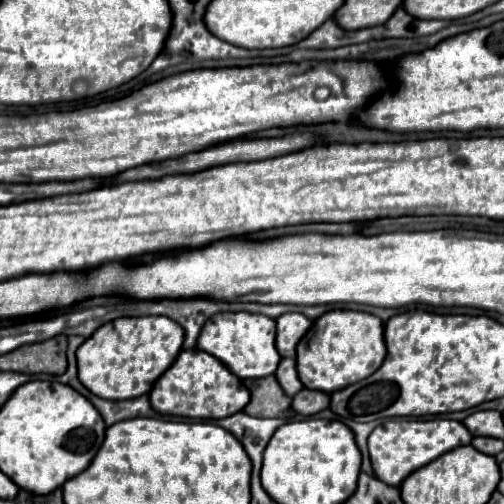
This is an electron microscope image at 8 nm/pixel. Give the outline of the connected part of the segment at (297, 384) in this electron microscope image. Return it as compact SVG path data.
M282 358L282 362L278 364L278 370L276 370L276 378L278 378L278 384L282 386L282 390L286 390L286 394L290 394L290 396L294 396L302 388L302 382L298 380L294 358Z

